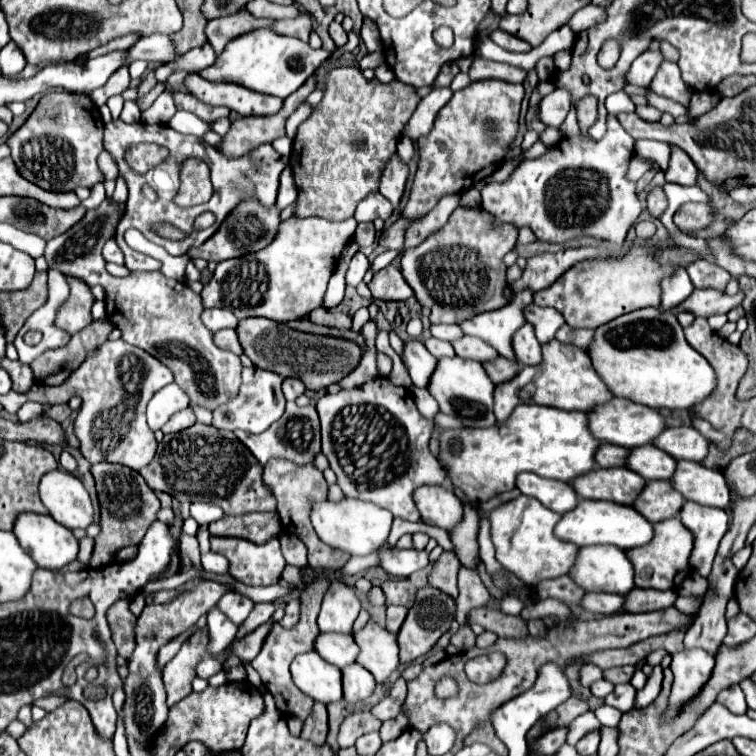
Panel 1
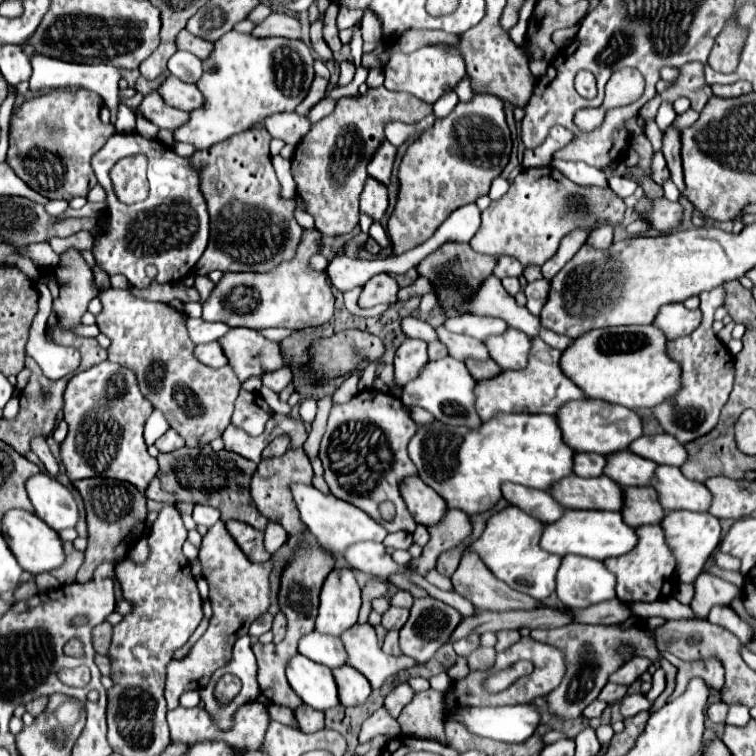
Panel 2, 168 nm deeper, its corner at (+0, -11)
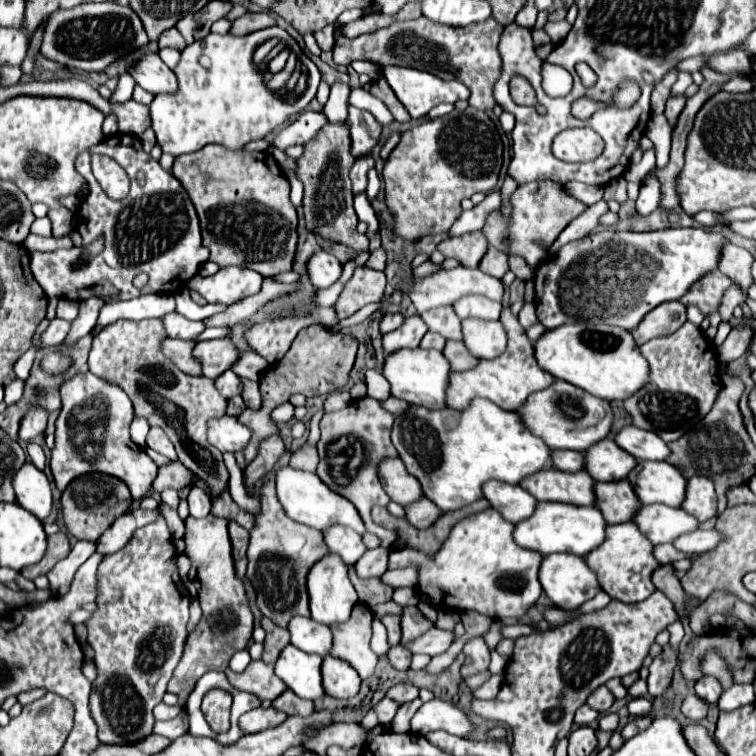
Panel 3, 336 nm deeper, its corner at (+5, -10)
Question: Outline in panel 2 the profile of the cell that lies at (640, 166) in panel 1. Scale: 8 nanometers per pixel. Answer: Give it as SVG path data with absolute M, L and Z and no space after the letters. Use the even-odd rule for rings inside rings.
M611 177L611 179L609 179L609 187L611 187L619 197L625 199L625 197L629 197L629 195L635 193L637 183L631 181L631 179L627 179L627 177Z

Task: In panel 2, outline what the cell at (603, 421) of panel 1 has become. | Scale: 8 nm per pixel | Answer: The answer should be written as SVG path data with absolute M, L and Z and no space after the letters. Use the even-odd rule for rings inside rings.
M585 399L585 401L567 403L567 407L559 411L557 419L563 431L563 437L567 439L567 445L573 447L573 451L611 455L617 451L625 451L635 439L645 435L643 423L635 411L621 405L611 405L601 399Z

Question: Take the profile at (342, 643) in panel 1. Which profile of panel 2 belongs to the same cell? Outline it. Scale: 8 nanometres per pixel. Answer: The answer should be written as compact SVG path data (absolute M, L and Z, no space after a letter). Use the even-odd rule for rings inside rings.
M317 631L305 635L299 641L299 653L329 669L343 667L347 663L347 651L343 649L341 639L333 639L331 635L319 635Z

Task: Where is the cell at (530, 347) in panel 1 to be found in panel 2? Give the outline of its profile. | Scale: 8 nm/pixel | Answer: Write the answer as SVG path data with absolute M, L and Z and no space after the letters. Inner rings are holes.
M507 329L507 335L487 339L489 355L499 367L503 369L525 369L529 351L531 351L531 339L523 335L523 331Z

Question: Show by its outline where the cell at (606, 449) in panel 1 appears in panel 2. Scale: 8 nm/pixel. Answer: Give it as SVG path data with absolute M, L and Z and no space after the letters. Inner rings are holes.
M577 453L575 455L575 475L579 477L599 477L603 467L607 465L607 457L593 453Z

